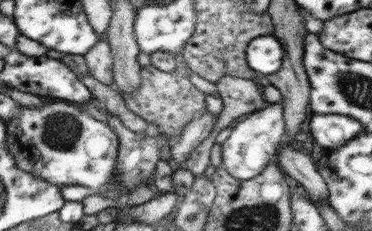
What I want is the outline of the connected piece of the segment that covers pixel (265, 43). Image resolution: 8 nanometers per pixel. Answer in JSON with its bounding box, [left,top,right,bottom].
[246,35,285,76]

